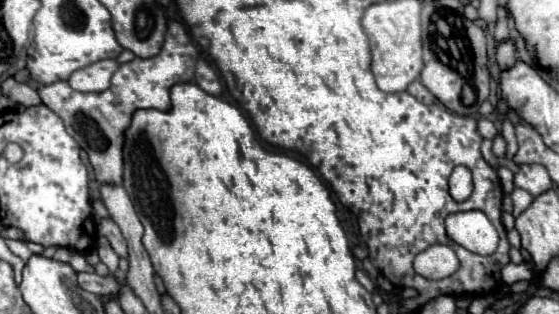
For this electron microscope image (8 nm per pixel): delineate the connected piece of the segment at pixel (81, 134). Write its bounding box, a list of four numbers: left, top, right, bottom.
[39,21,199,185]

